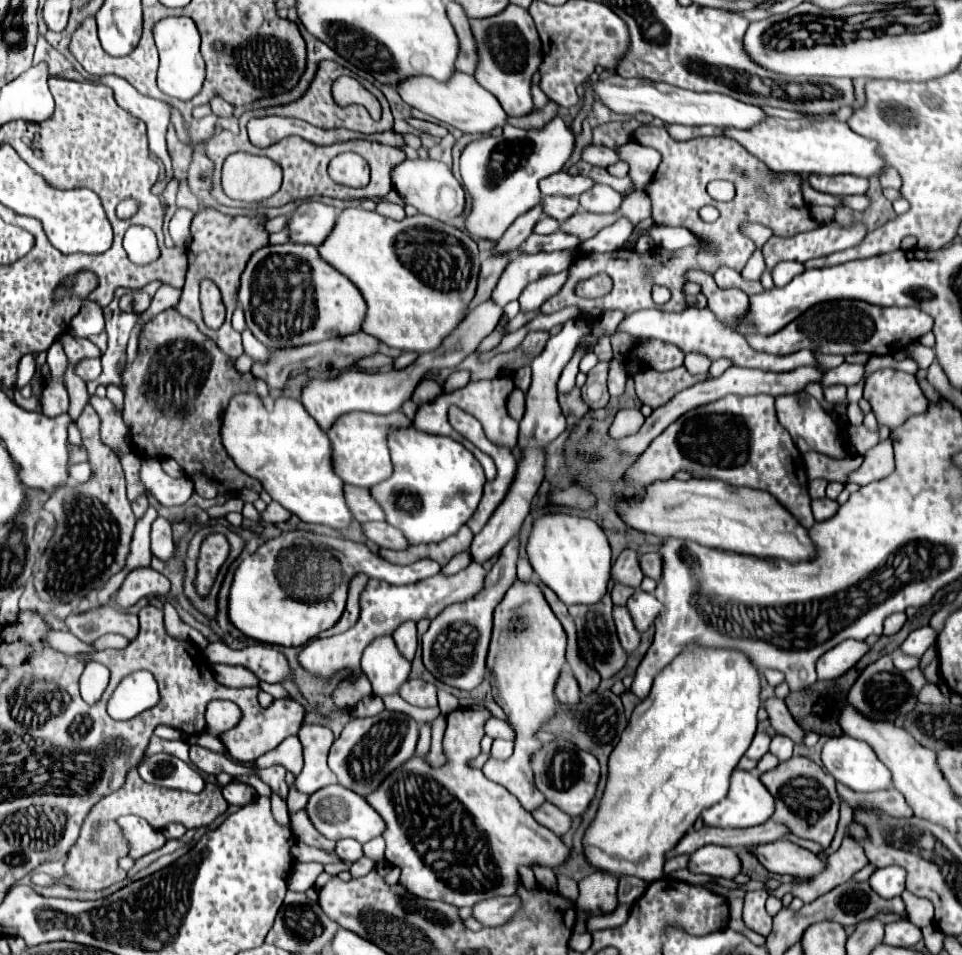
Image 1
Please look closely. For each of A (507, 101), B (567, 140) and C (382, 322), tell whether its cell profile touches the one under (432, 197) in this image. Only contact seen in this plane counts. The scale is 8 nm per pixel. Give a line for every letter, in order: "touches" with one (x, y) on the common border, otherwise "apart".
A: apart
B: touches (464, 188)
C: touches (435, 219)

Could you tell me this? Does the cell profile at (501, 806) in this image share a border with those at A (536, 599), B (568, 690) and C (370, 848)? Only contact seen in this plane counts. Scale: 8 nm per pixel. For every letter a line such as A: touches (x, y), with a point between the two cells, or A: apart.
A: touches (506, 790)
B: apart
C: touches (385, 846)

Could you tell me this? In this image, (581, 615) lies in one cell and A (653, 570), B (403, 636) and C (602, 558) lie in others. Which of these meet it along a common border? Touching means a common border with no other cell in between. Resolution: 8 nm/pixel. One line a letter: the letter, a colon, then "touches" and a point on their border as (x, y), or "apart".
A: apart
B: apart
C: touches (588, 604)

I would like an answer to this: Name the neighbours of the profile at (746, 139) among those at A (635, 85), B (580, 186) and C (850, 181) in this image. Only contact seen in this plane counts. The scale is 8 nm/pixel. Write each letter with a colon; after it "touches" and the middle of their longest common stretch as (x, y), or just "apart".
A: touches (746, 128)
B: apart
C: touches (839, 174)

